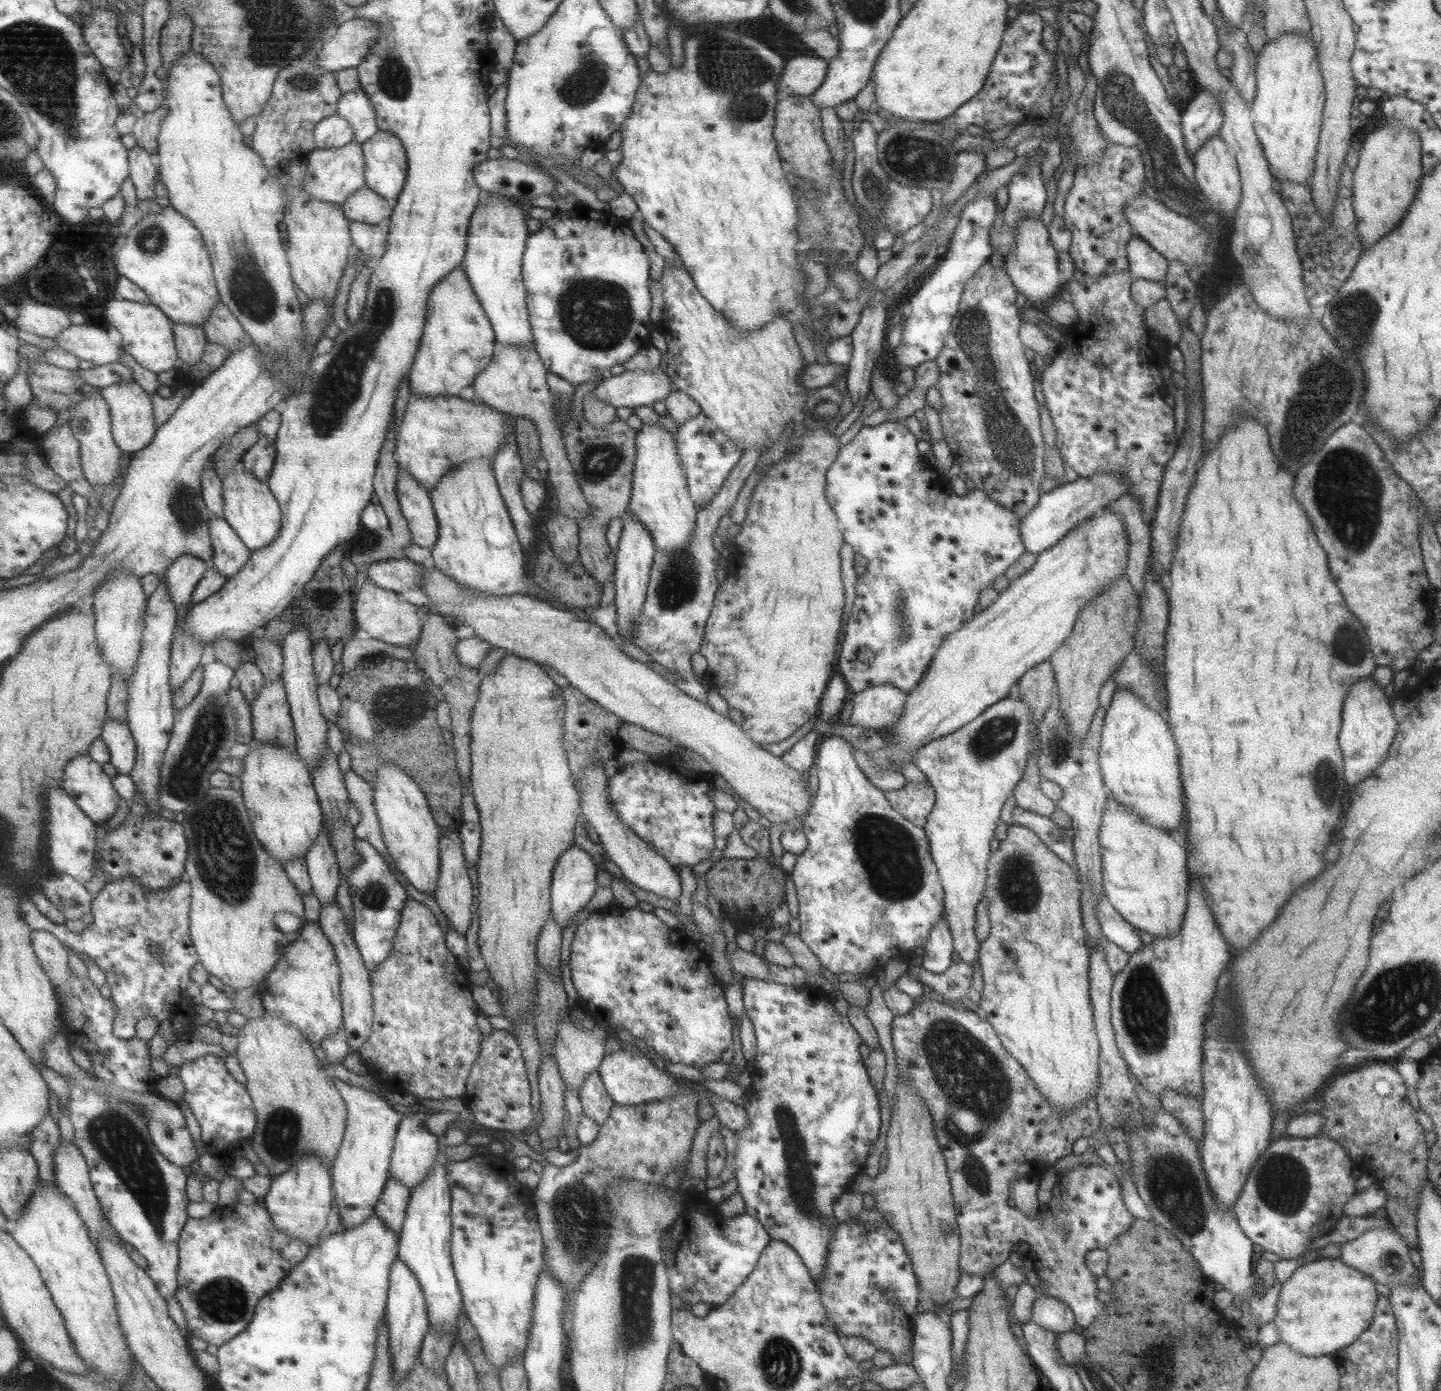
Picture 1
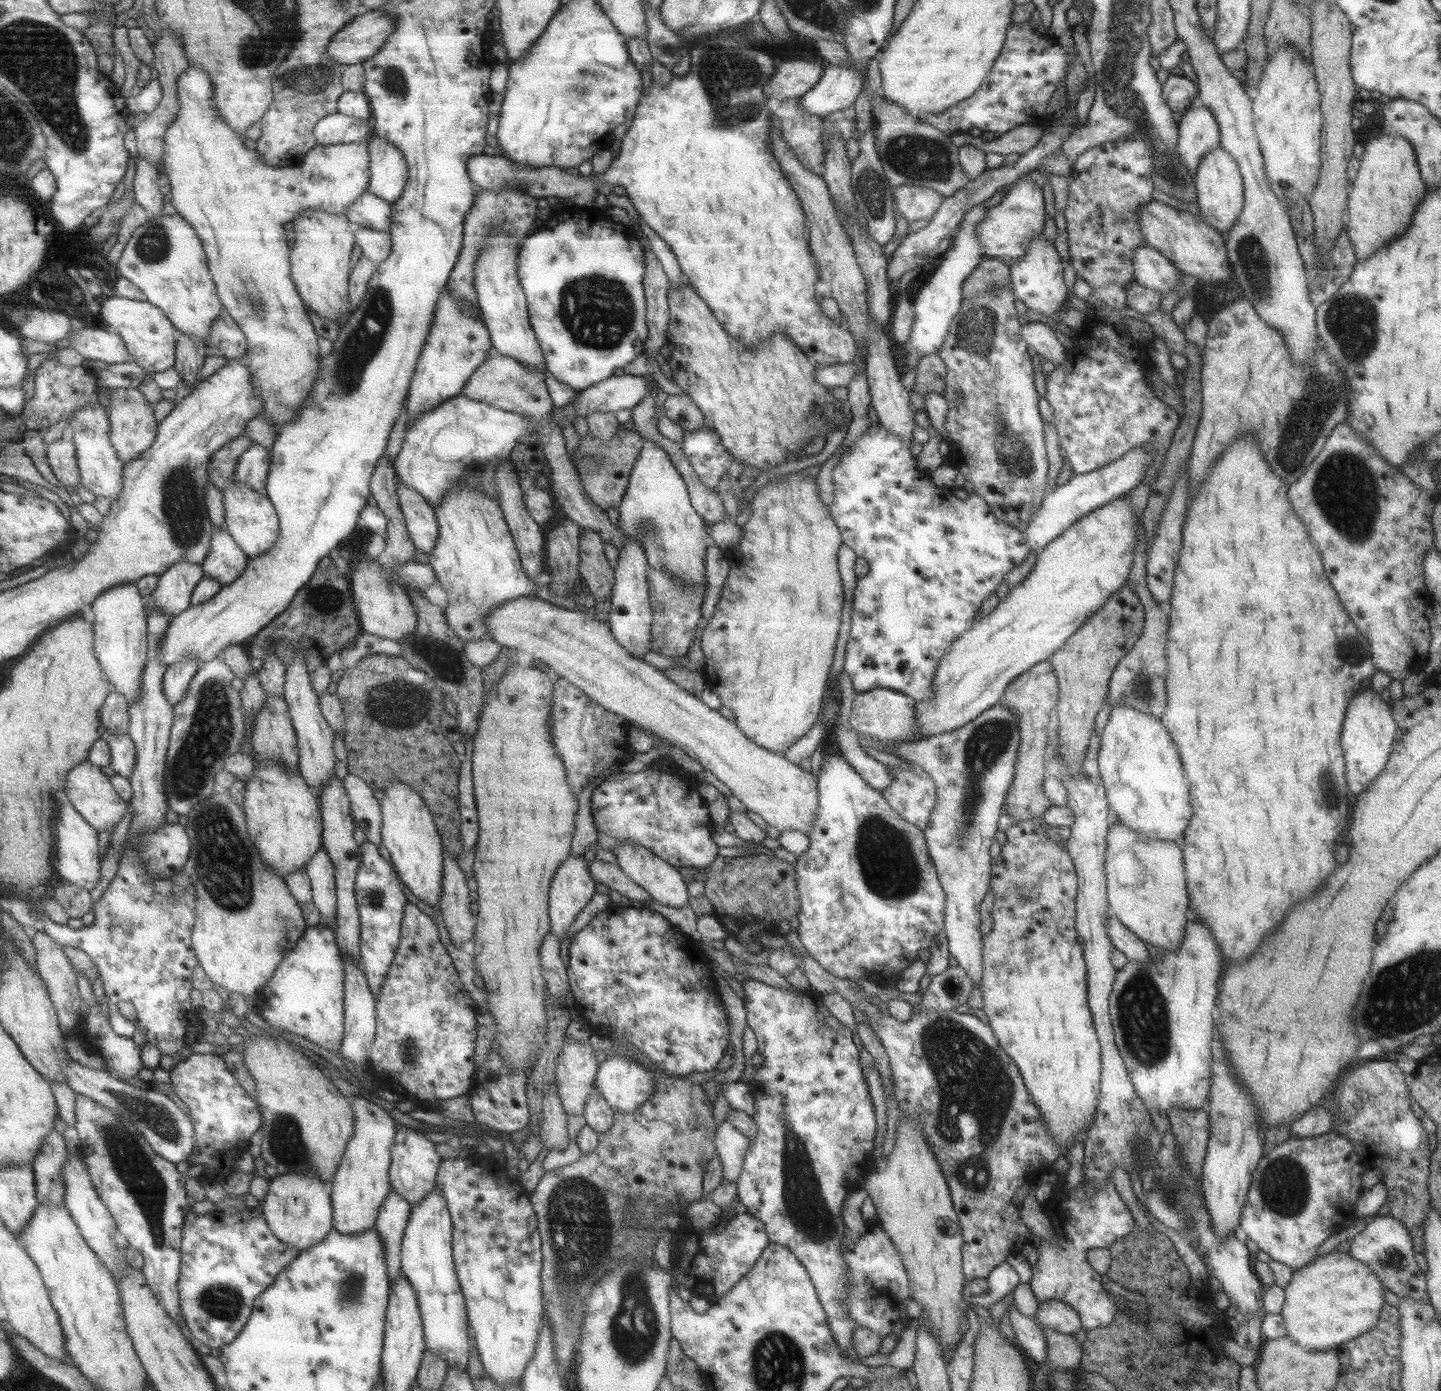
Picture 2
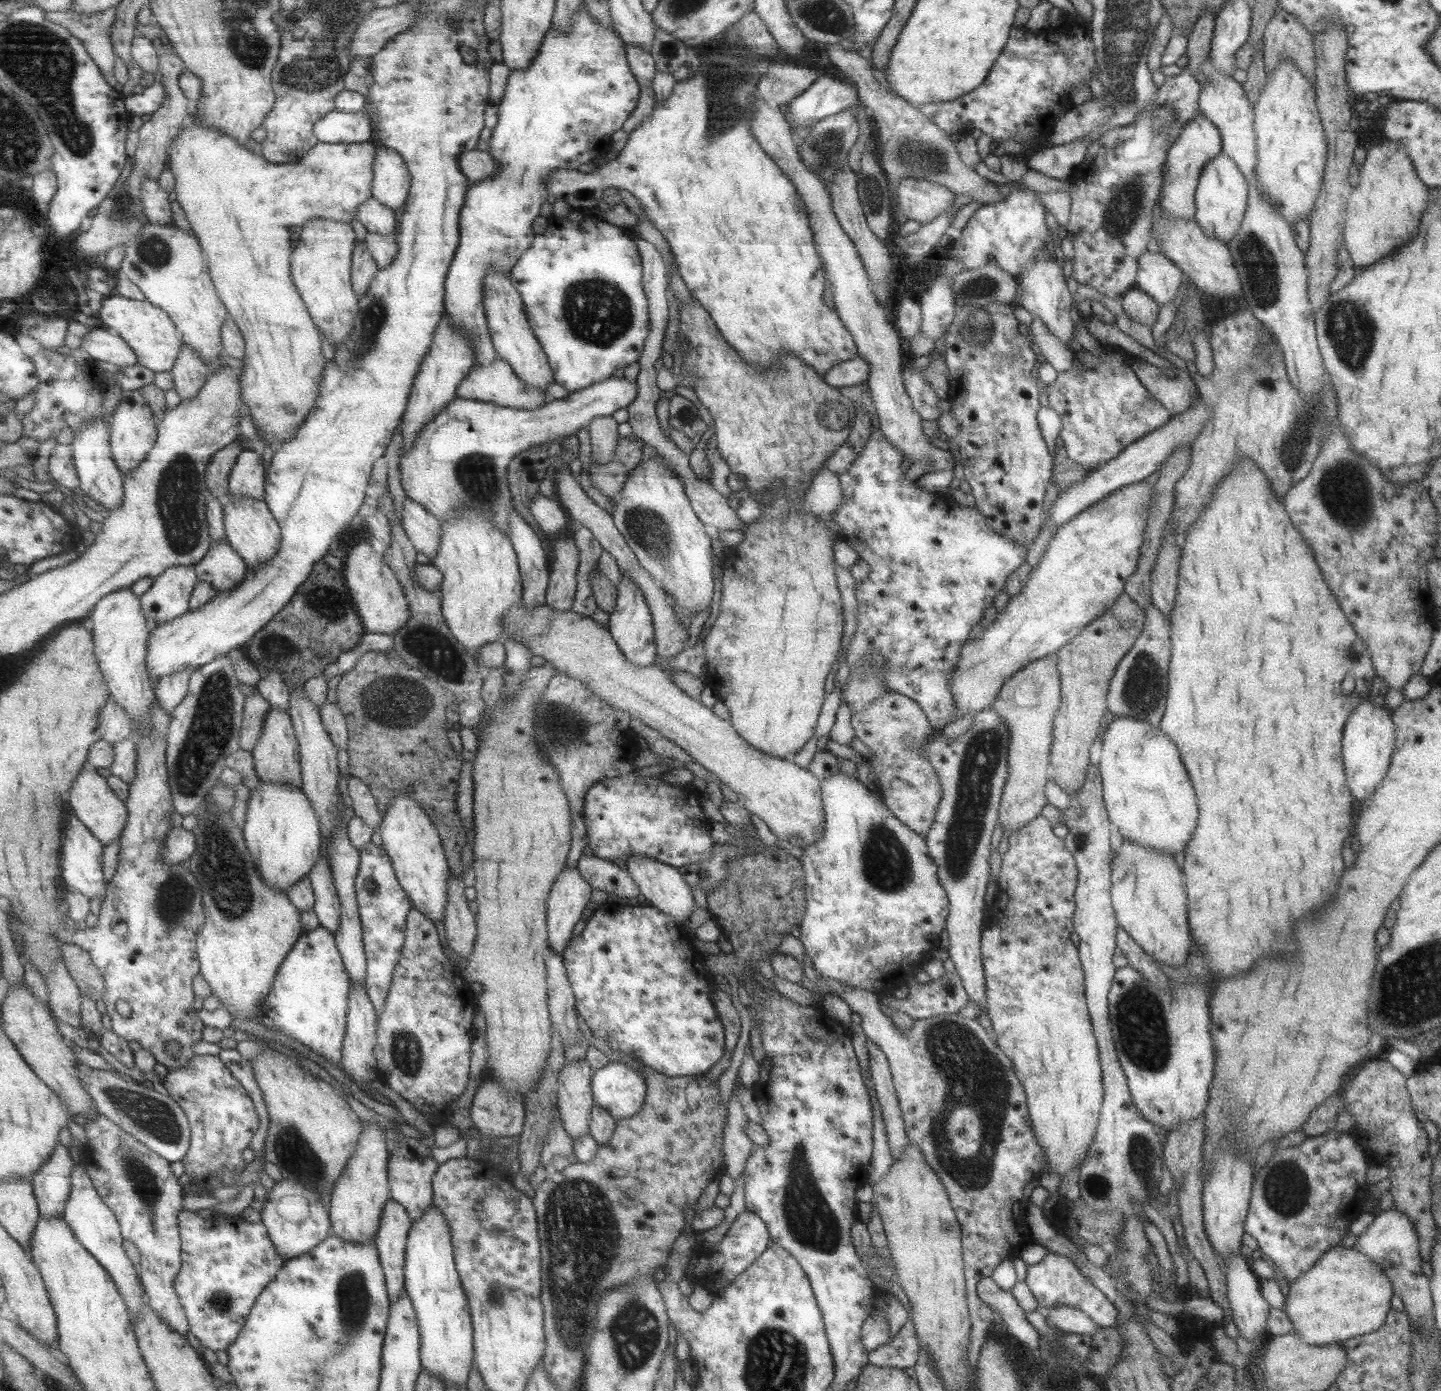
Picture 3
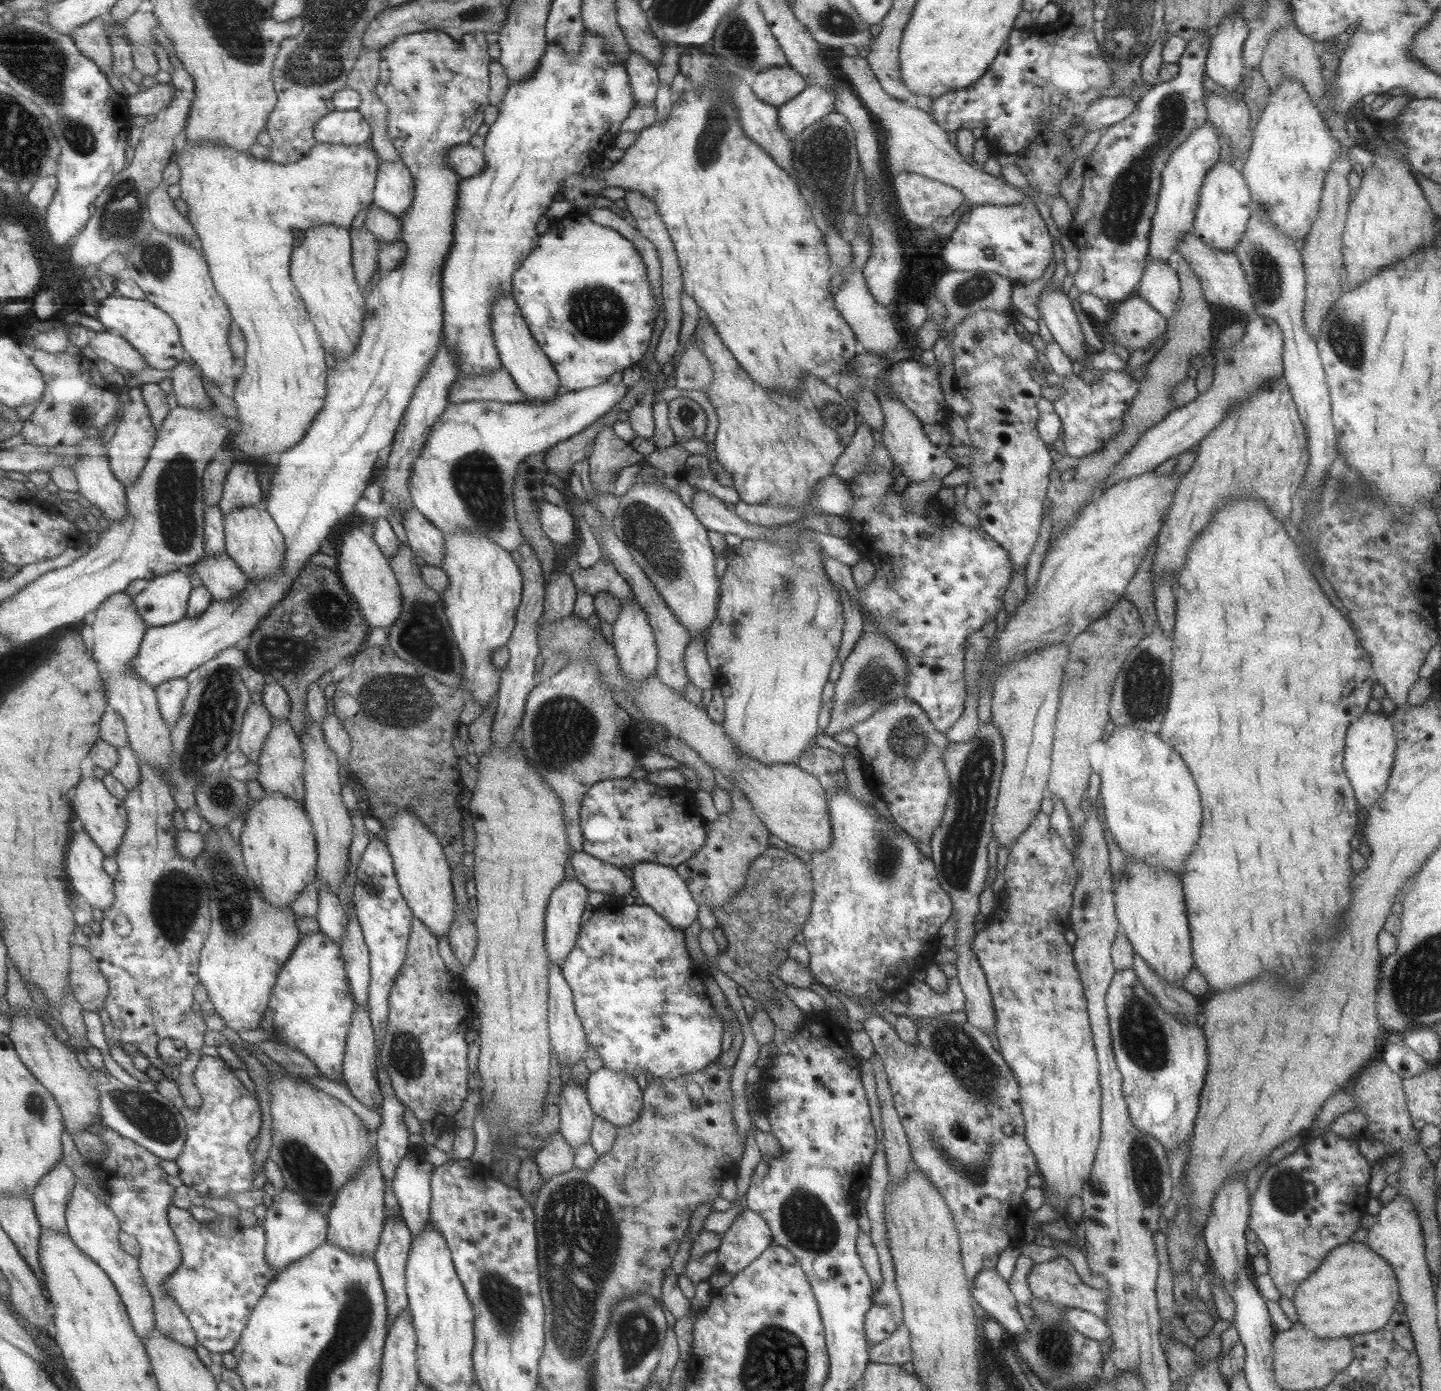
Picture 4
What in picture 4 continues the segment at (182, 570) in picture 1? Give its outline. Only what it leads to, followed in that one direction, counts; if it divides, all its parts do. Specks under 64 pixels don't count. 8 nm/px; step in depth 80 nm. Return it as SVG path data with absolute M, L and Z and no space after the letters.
M171 571L149 581L149 586L133 595L139 616L149 627L175 624L187 617L188 602L193 592L188 573Z

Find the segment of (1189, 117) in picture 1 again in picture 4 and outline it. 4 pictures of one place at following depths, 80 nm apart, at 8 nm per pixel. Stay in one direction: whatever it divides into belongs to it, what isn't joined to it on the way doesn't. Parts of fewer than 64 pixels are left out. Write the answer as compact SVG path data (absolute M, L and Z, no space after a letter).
M1209 122L1195 130L1169 155L1160 174L1160 190L1156 209L1151 217L1146 257L1168 262L1168 258L1176 252L1180 238L1191 231L1204 176L1220 160L1219 155L1220 140Z

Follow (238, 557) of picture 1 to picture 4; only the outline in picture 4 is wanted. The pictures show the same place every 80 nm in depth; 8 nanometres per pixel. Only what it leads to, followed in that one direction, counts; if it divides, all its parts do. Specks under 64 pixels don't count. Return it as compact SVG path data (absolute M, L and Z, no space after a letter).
M227 552L203 558L195 572L203 579L215 601L232 600L241 596L248 587L247 575Z

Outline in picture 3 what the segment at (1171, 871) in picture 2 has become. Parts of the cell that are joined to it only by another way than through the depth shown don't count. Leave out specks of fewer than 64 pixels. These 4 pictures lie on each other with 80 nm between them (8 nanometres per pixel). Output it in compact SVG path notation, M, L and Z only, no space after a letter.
M1124 840L1115 855L1112 851L1111 864L1111 887L1109 896L1114 916L1119 927L1139 945L1141 951L1151 960L1165 964L1171 968L1181 969L1187 962L1189 951L1190 930L1188 929L1187 904L1184 877L1173 860L1174 854L1166 854L1160 850L1145 848L1142 844L1136 844L1132 840Z

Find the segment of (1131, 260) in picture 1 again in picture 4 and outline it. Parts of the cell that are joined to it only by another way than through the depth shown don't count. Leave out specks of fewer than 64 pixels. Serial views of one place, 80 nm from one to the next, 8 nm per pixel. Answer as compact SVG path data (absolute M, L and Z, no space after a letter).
M1146 257L1146 265L1135 293L1167 319L1174 315L1180 282L1167 262Z

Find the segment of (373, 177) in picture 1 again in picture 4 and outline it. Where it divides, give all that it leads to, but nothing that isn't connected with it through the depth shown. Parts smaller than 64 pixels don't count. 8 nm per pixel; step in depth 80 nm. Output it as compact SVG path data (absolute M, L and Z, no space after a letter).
M400 160L378 164L372 190L372 205L401 217L413 201L414 182L408 168Z

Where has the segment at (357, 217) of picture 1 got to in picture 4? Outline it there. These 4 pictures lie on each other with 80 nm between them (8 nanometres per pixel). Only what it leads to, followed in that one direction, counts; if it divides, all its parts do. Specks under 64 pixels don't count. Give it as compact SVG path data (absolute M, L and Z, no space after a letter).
M374 205L367 207L367 216L364 225L380 244L387 244L402 238L401 221L398 217L377 208Z

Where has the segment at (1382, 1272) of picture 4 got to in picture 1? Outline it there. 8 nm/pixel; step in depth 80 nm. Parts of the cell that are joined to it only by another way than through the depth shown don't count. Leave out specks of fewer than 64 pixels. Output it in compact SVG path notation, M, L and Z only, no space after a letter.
M1339 1257L1317 1258L1298 1266L1281 1285L1274 1325L1279 1340L1301 1356L1333 1356L1339 1348L1348 1347L1369 1326L1378 1294L1371 1280L1355 1267L1348 1267Z

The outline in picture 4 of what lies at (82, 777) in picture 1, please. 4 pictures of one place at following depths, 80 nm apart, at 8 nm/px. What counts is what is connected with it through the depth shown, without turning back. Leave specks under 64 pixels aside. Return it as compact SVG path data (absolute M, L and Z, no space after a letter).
M88 777L81 779L76 786L77 791L72 803L75 804L77 818L84 824L84 828L94 838L96 843L103 849L106 856L116 856L126 838L130 816L125 801L117 796L113 796L106 787L103 779Z

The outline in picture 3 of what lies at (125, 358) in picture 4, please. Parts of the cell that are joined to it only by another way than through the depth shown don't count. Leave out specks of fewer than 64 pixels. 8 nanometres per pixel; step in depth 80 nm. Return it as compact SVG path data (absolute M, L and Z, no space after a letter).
M99 325L90 328L83 337L81 347L91 356L91 361L102 360L119 367L133 366L139 363L137 353L131 345L116 331Z

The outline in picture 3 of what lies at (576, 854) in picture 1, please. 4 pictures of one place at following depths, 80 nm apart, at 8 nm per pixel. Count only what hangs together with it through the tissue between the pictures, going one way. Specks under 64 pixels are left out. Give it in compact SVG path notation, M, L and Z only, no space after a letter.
M564 867L563 871L555 878L546 901L546 933L547 943L551 951L563 955L565 948L571 940L573 926L581 919L581 912L590 902L590 893L593 889L583 877L579 876L576 868Z

